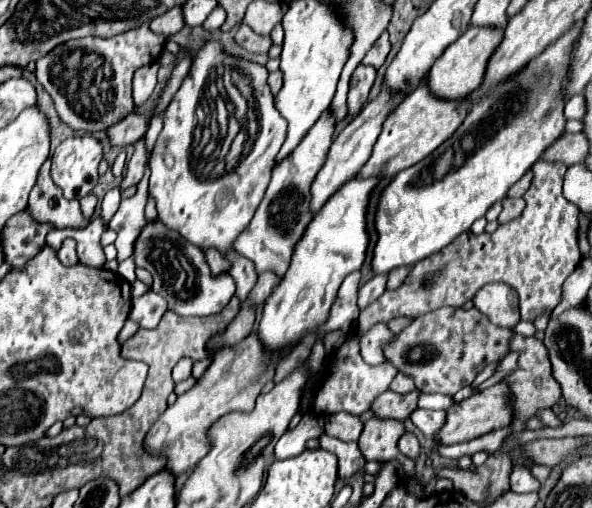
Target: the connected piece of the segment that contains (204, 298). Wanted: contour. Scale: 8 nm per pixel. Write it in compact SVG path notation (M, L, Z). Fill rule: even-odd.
M160 221L148 223L142 235L136 239L134 259L138 267L144 267L152 273L152 291L162 295L168 303L168 309L180 317L208 317L216 315L232 299L236 285L230 275L212 277L208 265L204 263L204 253L200 247L188 243L180 233L166 229Z

